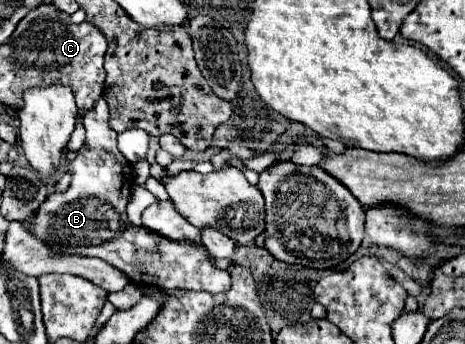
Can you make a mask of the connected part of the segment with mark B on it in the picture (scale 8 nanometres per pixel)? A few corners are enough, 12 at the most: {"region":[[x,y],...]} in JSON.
{"region":[[102,97],[30,221],[56,253],[164,291],[228,291],[204,245],[126,219],[132,165]]}

